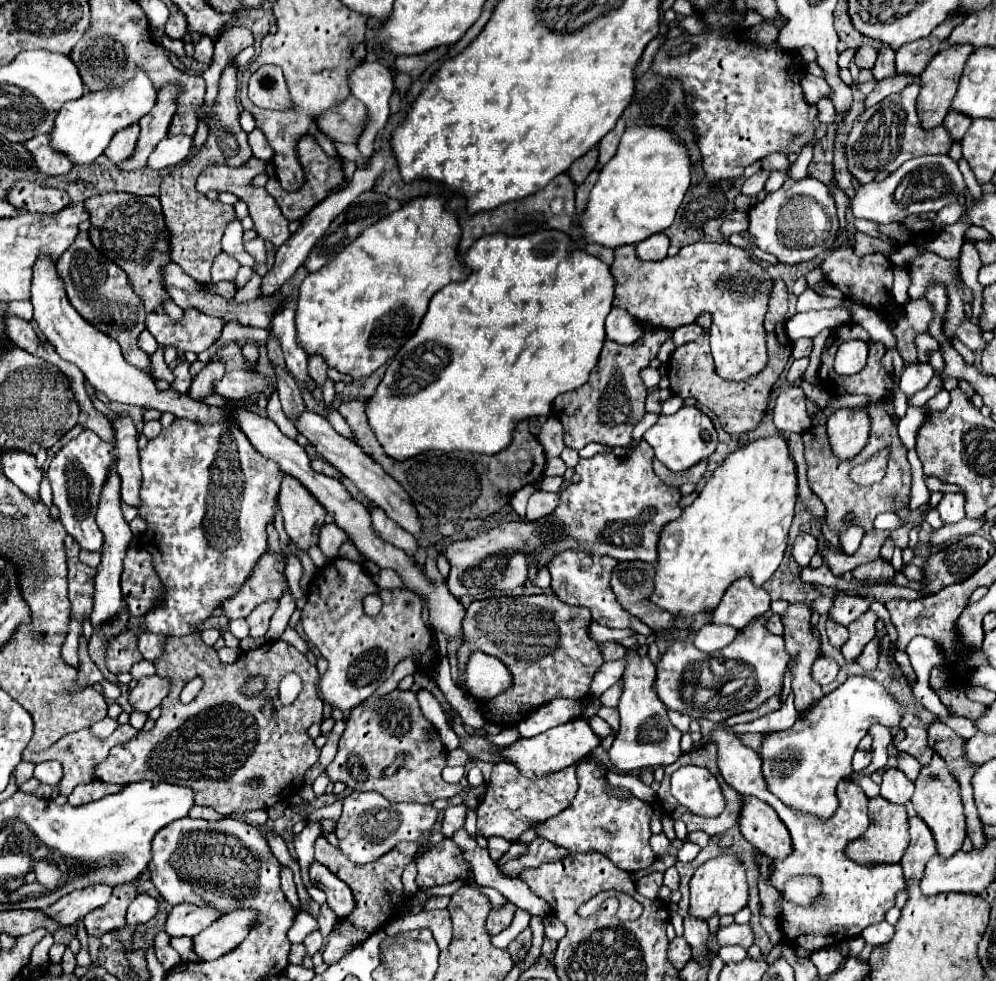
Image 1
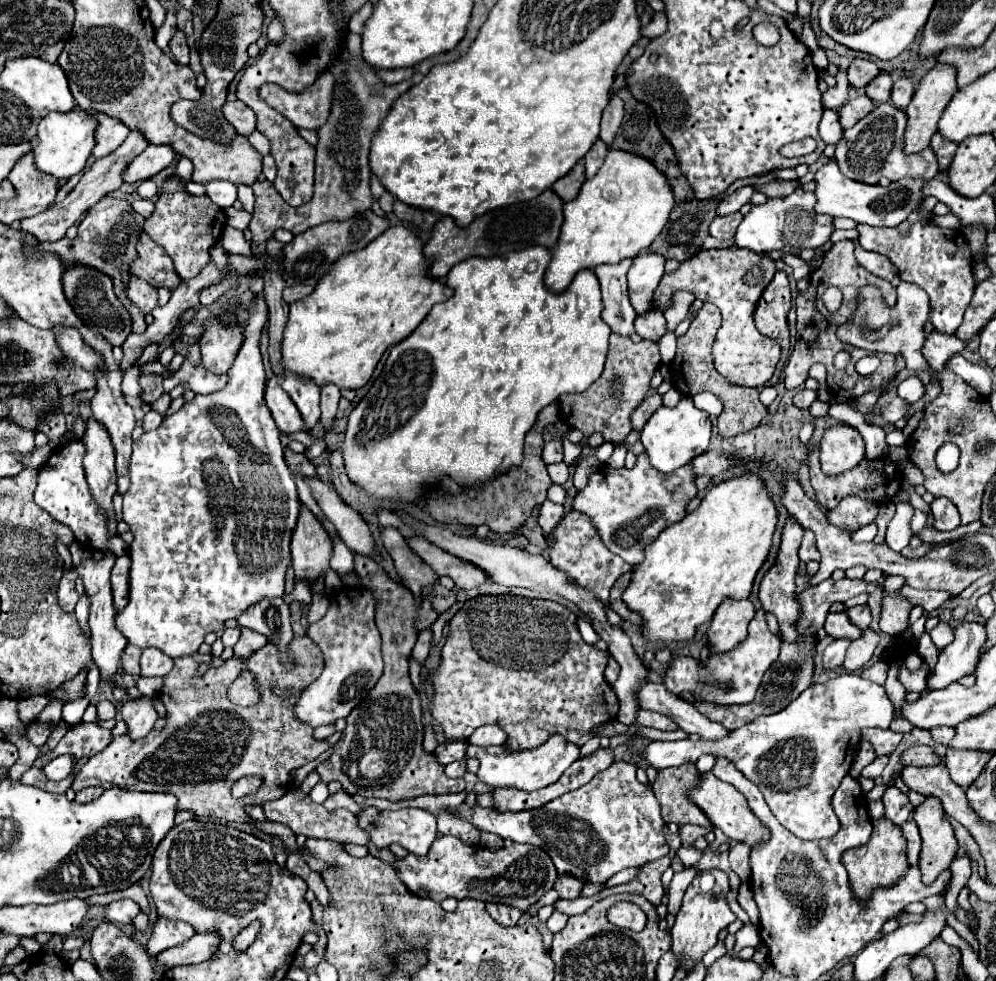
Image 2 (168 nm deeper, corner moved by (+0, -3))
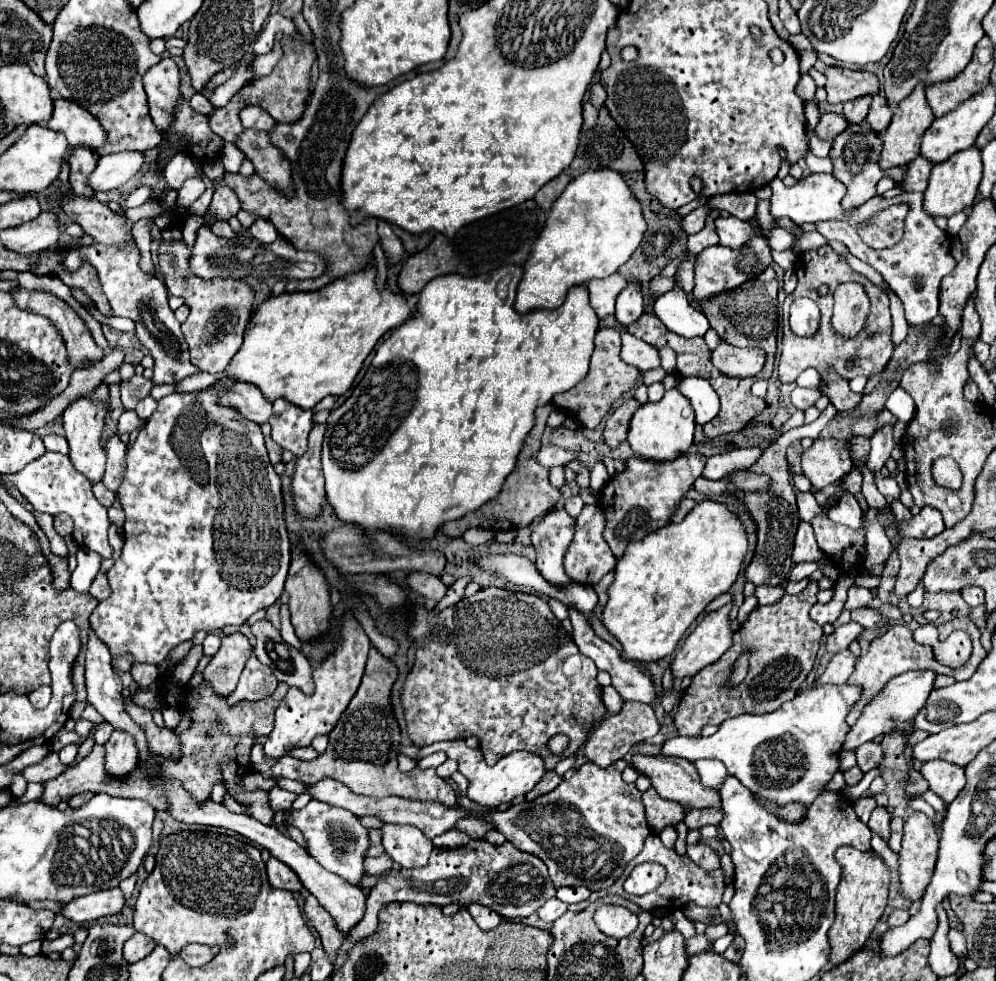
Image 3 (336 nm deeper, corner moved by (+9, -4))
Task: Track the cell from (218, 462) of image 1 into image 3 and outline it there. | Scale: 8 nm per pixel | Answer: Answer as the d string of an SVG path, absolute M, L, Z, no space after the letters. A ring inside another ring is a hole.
M222 377L218 383L214 383L208 389L194 391L194 393L172 393L158 401L158 409L148 419L146 427L140 431L138 439L128 445L126 451L126 473L118 489L118 501L122 505L122 511L126 513L124 521L124 547L120 559L116 559L114 567L108 571L108 581L112 587L112 595L102 601L94 613L90 615L90 625L94 627L96 635L108 645L112 655L118 653L132 653L136 663L152 663L158 665L162 659L168 657L168 653L180 645L182 641L188 641L194 637L196 631L212 633L216 629L222 629L224 625L244 625L258 609L270 607L284 591L284 581L290 565L290 539L284 523L284 495L282 495L282 481L276 475L268 451L264 445L264 435L258 423L246 421L242 413L230 405L220 405L222 393L234 385L236 379ZM240 441L236 447L234 443ZM244 445L244 449L242 449ZM246 447L252 451L246 451ZM242 449L242 451L240 451ZM256 453L256 455L254 455ZM252 459L252 461L250 461Z

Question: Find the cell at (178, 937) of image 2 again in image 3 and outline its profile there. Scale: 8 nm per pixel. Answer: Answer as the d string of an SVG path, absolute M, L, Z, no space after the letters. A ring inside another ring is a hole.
M136 931L136 933L124 943L124 957L126 957L126 961L136 963L136 961L144 959L146 955L150 955L156 945L158 945L158 943L156 943L154 939L150 939L148 935Z

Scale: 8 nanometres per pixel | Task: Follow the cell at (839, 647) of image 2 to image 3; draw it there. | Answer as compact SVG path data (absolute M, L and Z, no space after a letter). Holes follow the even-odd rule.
M854 621L844 623L844 625L838 625L834 629L834 633L828 635L828 639L826 639L826 651L840 653L840 651L844 651L852 643L852 639L856 639L862 633L864 633L864 627L860 627Z

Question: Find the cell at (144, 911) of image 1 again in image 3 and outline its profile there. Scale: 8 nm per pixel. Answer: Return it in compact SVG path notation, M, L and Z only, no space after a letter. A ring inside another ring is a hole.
M116 887L116 889L90 893L66 903L66 907L62 909L62 915L66 915L76 923L88 923L100 917L118 915L122 907L124 907L124 897L122 897L122 891Z

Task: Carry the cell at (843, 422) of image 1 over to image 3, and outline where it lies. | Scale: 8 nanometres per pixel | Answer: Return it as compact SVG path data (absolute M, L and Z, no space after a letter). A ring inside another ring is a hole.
M816 439L814 445L802 453L802 469L810 483L818 489L840 481L852 469L850 441Z

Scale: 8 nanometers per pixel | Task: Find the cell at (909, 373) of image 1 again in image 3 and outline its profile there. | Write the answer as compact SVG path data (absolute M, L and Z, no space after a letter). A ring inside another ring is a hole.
M900 385L888 395L885 408L905 424L909 424L915 414L915 404L910 393L906 393Z

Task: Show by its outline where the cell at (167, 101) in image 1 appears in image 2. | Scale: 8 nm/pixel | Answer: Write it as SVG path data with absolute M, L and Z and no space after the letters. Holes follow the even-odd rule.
M137 130L131 132L131 134L127 136L127 140L125 140L115 152L111 152L111 154L105 156L105 158L95 160L93 166L91 166L89 170L85 170L85 174L81 176L79 184L67 194L65 200L55 202L51 208L47 208L47 212L41 212L39 216L25 218L25 220L21 222L21 230L27 232L27 234L31 234L31 236L35 236L39 242L57 242L57 240L61 240L61 238L65 236L67 228L73 226L93 204L97 204L103 196L107 196L107 192L113 192L113 190L117 190L117 188L123 184L121 174L123 174L125 166L127 166L139 152L143 152L147 146L149 146L149 142L143 138L141 132L137 132Z

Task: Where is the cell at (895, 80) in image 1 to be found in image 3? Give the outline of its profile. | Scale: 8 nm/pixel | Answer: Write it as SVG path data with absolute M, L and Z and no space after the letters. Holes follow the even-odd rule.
M824 113L824 115L820 115L820 121L816 125L816 133L826 141L834 141L834 137L838 133L842 133L846 127L848 127L846 117L836 115L836 113Z

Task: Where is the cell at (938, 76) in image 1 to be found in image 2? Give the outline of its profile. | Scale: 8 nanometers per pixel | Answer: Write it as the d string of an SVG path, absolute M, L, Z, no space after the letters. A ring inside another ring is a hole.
M937 62L919 82L905 114L907 114L907 128L905 128L905 150L907 154L917 154L917 152L923 152L929 142L931 142L931 136L937 132L937 122L943 114L943 110L947 108L947 104L951 102L953 94L957 92L957 82L955 82L955 68L947 66L947 64L941 64Z

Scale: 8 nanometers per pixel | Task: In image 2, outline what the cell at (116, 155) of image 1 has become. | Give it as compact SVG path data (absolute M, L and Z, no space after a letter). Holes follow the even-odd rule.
M89 112L95 120L99 120L99 128L97 128L97 132L95 132L95 148L93 148L93 156L95 158L103 158L103 156L107 156L107 154L111 154L113 150L117 150L121 144L123 144L123 140L129 136L129 128L123 124L123 122L119 122L119 120L115 120L115 118L111 118L111 116L107 116L107 114L99 114L99 112Z

